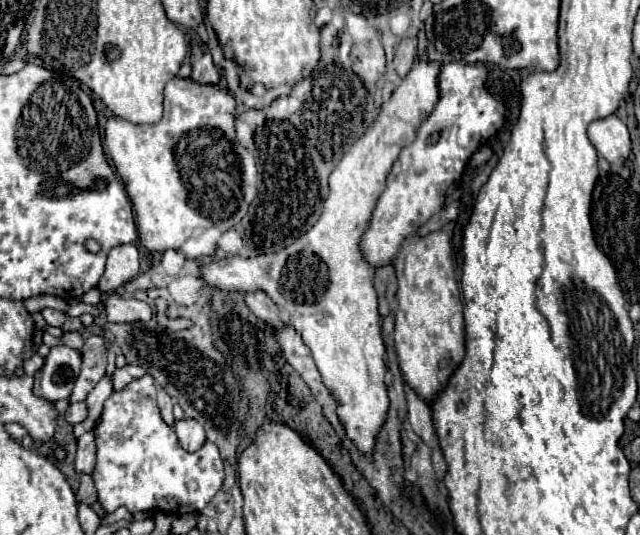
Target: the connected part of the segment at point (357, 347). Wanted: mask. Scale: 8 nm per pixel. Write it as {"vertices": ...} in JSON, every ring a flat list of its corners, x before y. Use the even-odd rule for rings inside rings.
{"vertices":[[429,60,415,62,411,72,403,78,403,84,391,94,389,102,383,104,383,110,375,120,375,124,365,132,365,136,361,136,349,148,349,152,341,158,341,162,329,176,329,188,331,188,329,198,325,200,321,218,309,232,305,232,291,246,279,252,255,258,229,256,219,262,205,264,201,268,201,278,207,284,219,290,237,290,237,292,263,290,289,316,289,324,297,332,301,332,303,342,309,346,313,354,323,384,329,388,333,400,337,402,337,416,341,420,341,426,345,428,345,434,351,438,351,442,363,456,369,456,375,450,377,434,387,422,389,396,385,386,385,344,381,338,377,296,373,290,373,268,361,258,359,240,361,234,367,230,375,202,385,188,385,178,387,172,391,170,391,164,395,162,403,146,415,140,415,130,431,114,431,108,439,98,437,74,439,74,439,62]]}

